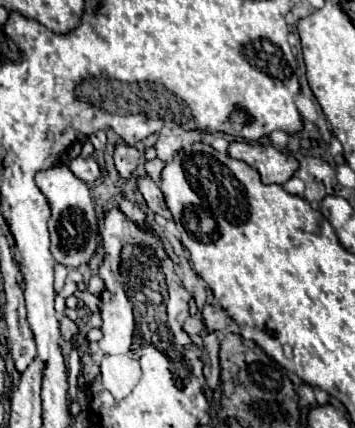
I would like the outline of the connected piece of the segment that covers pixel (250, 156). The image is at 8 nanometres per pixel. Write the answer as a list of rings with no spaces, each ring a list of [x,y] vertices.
[[[231,142],[229,156],[255,168],[261,174],[263,184],[285,184],[297,170],[297,160],[289,152],[275,150],[273,146]]]

